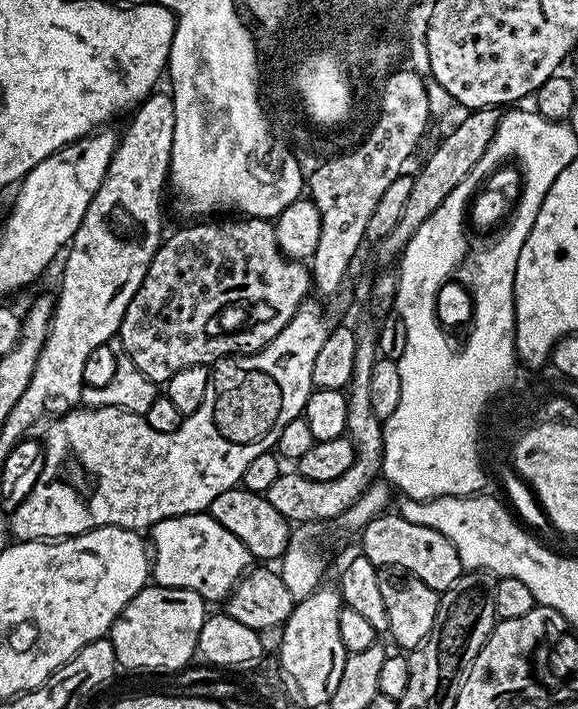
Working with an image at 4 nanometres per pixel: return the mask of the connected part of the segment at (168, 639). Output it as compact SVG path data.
M146 586L118 614L110 629L116 663L124 668L184 668L198 652L206 602L189 588Z

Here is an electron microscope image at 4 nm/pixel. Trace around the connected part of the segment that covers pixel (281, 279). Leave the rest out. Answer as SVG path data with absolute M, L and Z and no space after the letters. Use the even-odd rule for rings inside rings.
M249 216L247 218L224 218L221 220L224 220L221 224L192 222L189 223L192 224L189 228L180 228L172 237L169 235L154 254L149 269L146 270L145 280L142 282L141 288L134 294L133 300L125 310L125 316L122 318L118 333L118 341L120 340L121 344L119 347L122 349L123 355L128 356L134 362L134 366L138 366L138 370L142 370L142 374L146 374L146 378L157 386L167 385L168 380L174 378L174 374L178 374L178 370L186 370L186 366L194 366L195 364L211 366L216 361L221 360L223 356L261 352L271 340L278 338L278 334L282 334L286 322L290 322L290 318L294 318L296 311L300 309L305 300L309 299L310 293L313 291L314 285L309 265L298 260L289 260L280 251L276 237L276 226L271 219Z

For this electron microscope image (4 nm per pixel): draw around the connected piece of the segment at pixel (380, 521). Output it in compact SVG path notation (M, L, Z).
M381 514L373 518L358 532L360 537L359 551L377 568L398 566L402 570L410 570L430 590L437 594L444 592L461 576L458 550L454 550L454 542L450 538L438 534L438 530L430 530L430 526L418 526L415 522L406 522L399 514Z

